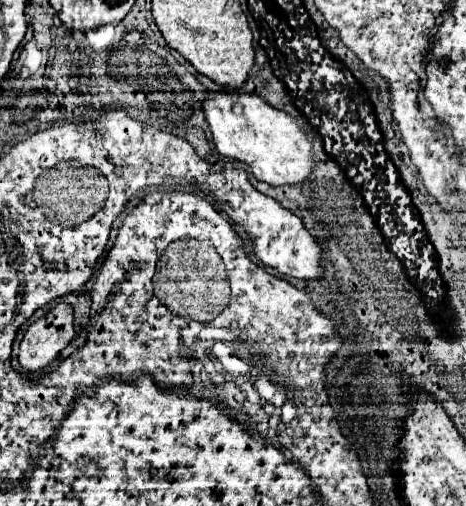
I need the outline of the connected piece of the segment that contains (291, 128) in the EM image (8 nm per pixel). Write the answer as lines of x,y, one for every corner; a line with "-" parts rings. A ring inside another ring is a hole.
239,91
209,93
203,101
203,113
211,127
215,147
229,149
229,159
247,163
257,181
269,185
297,185
311,173
311,141
293,117
271,107
263,97

